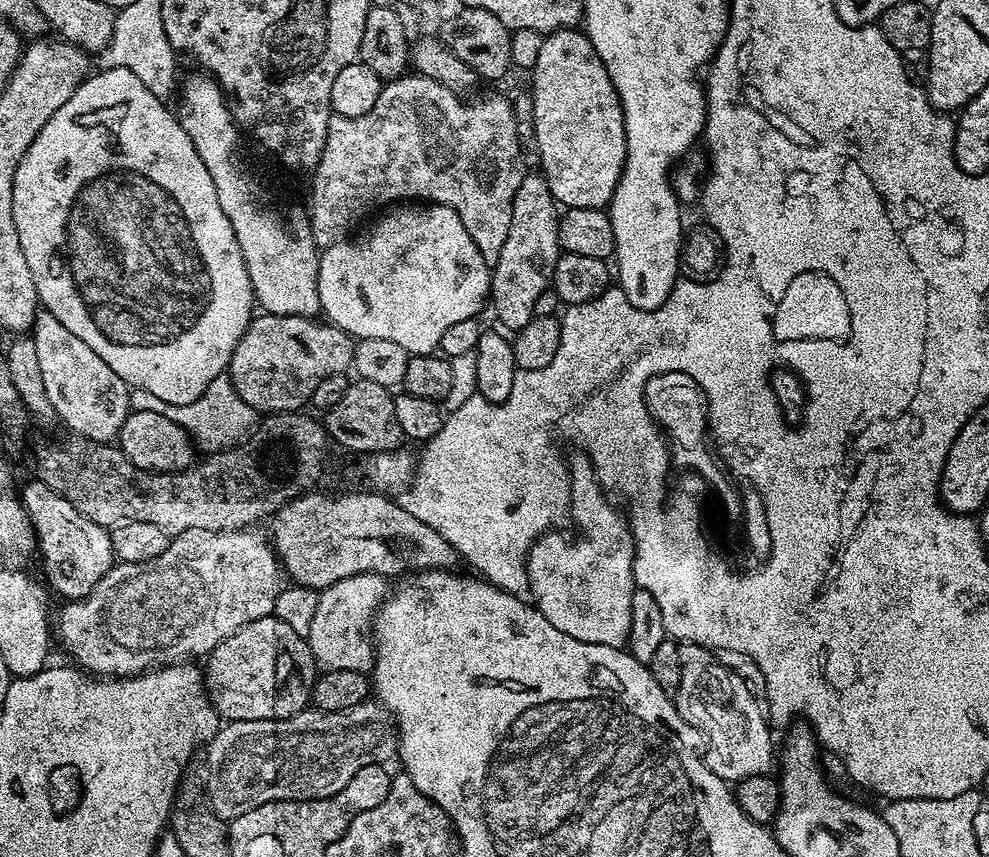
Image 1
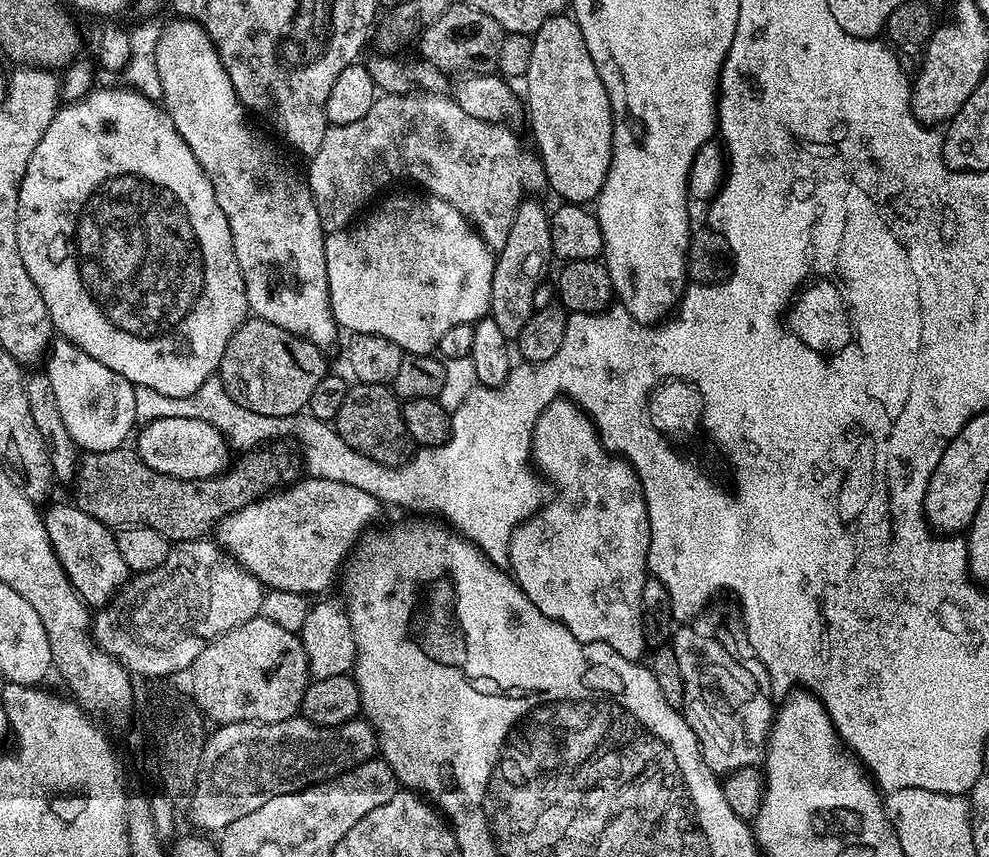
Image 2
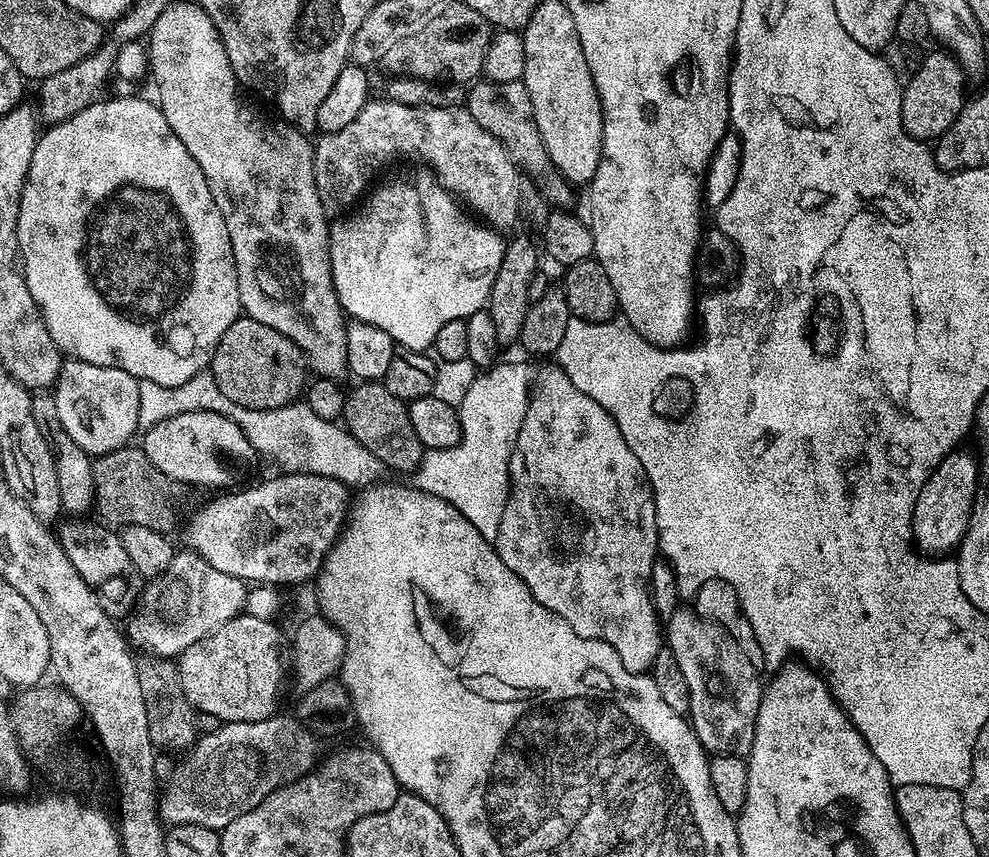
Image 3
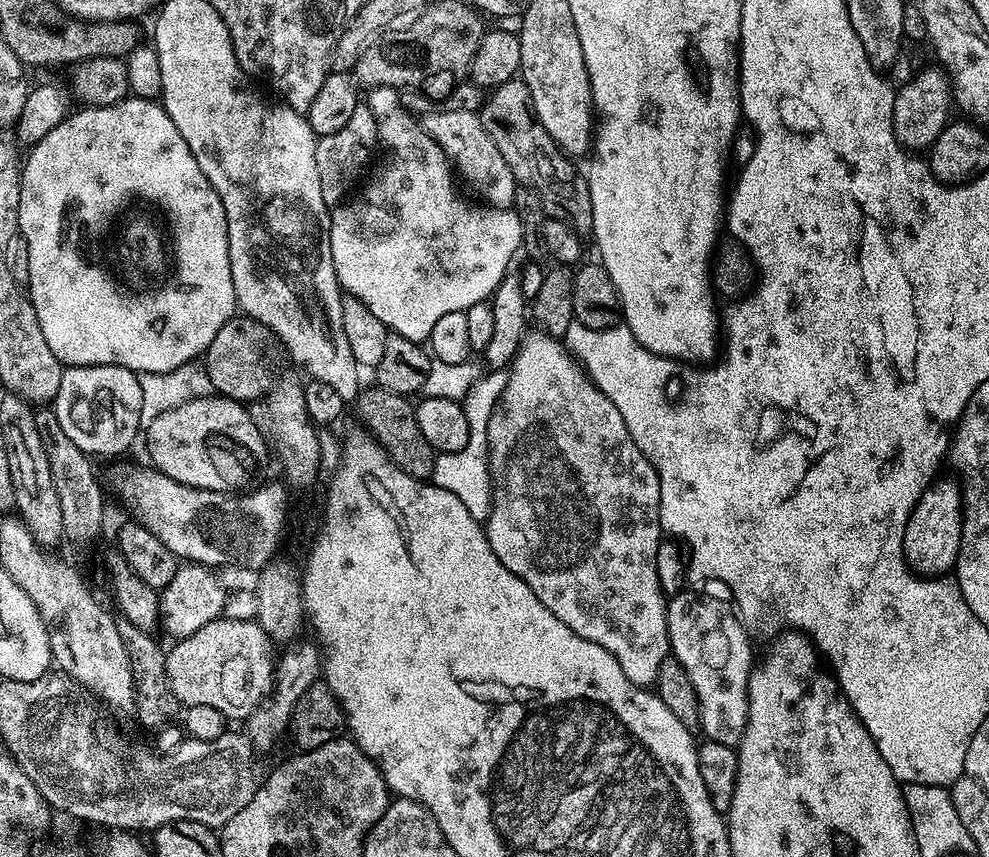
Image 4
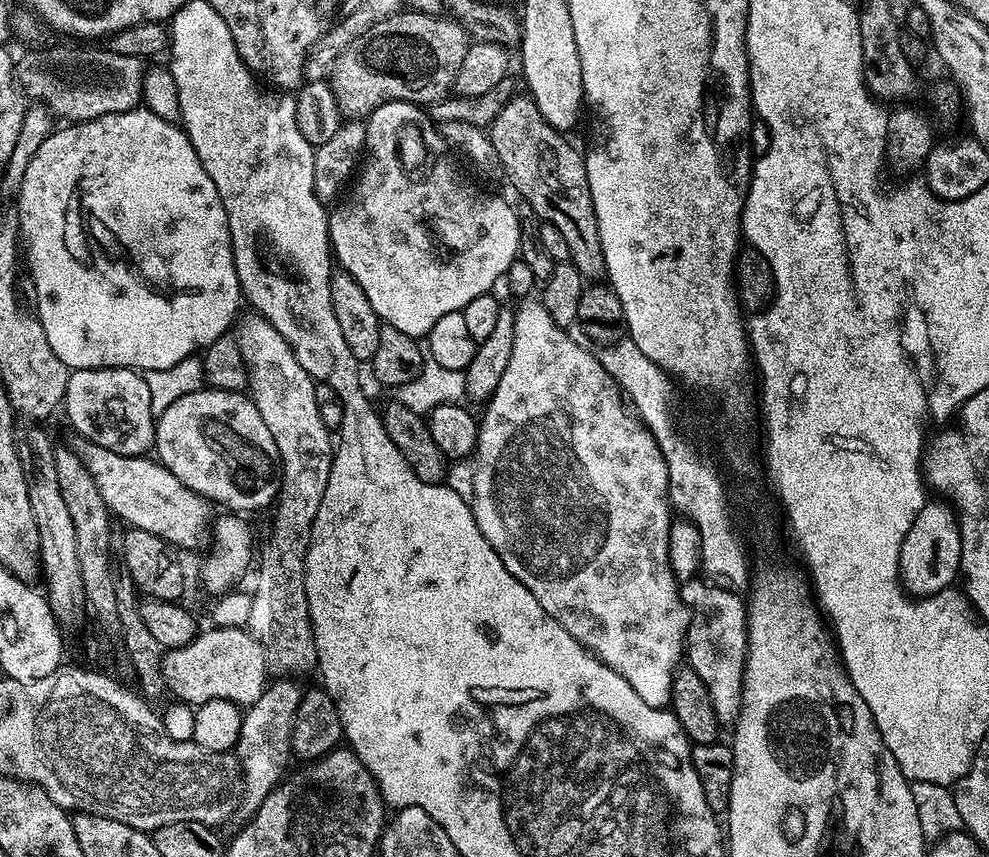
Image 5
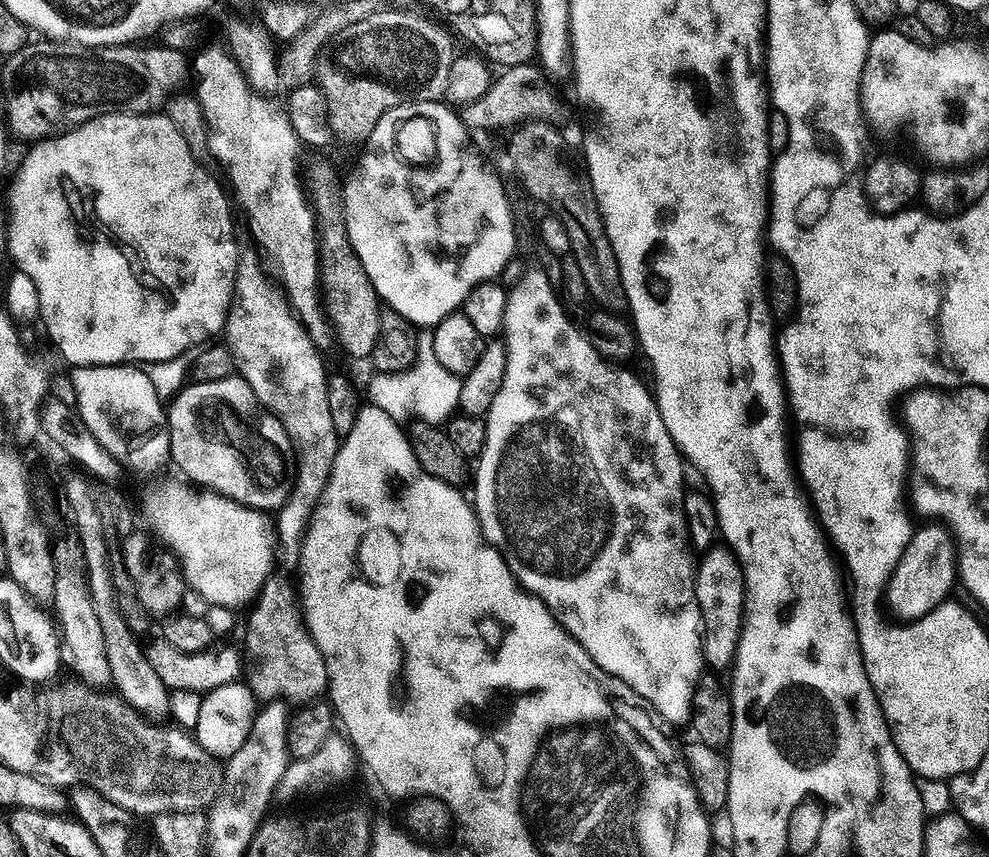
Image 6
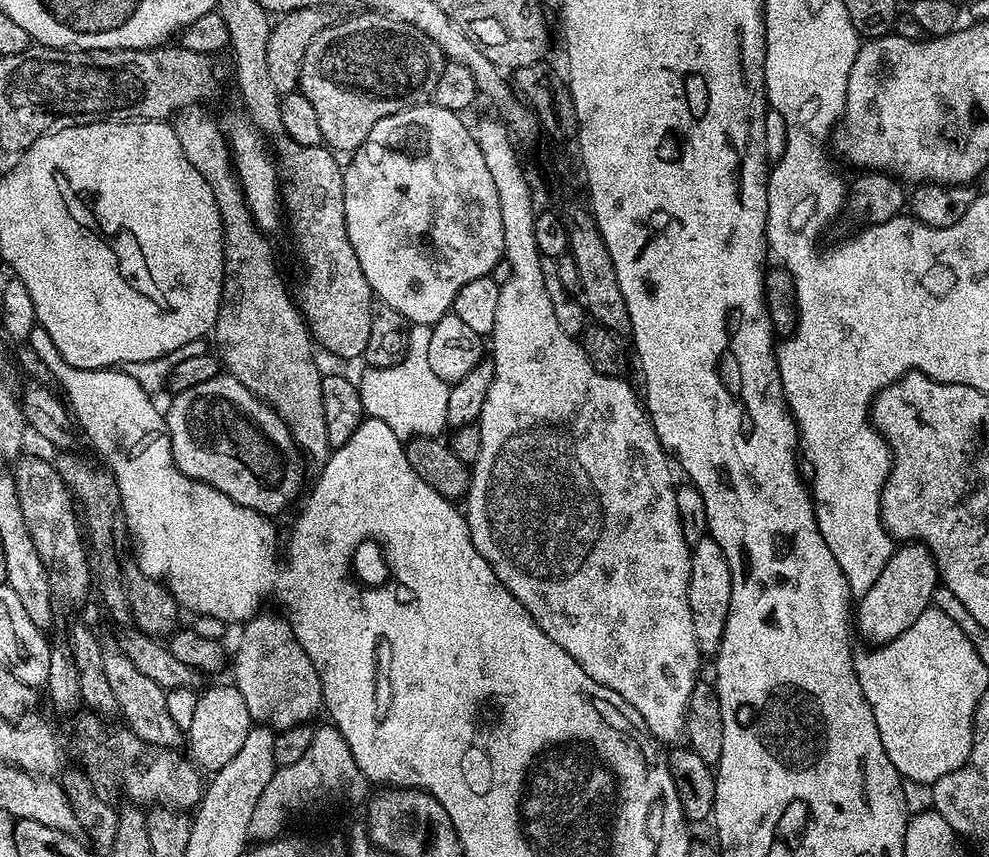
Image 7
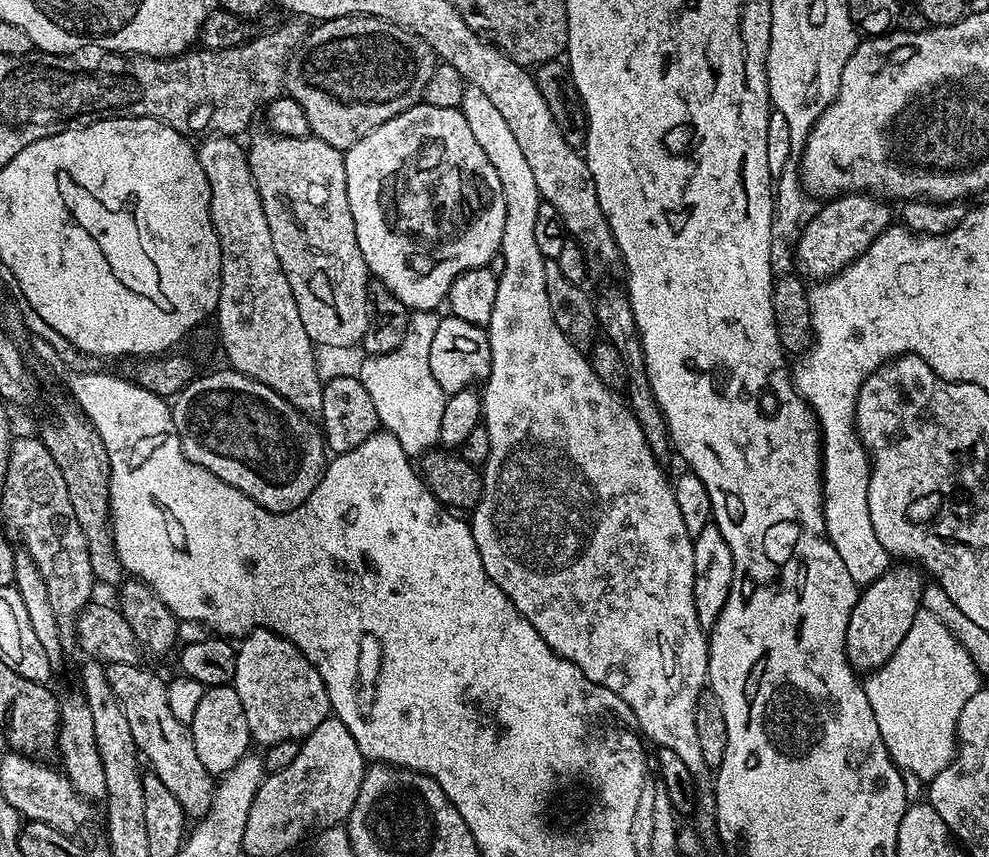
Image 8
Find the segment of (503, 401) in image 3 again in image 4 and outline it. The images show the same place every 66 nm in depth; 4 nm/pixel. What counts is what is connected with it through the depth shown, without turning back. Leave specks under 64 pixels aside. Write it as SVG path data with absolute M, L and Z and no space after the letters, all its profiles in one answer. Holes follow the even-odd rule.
M492 370L489 376L481 375L475 379L462 403L466 410L466 422L470 422L470 442L457 452L439 453L432 467L431 483L442 490L450 490L470 510L470 514L481 522L487 521L492 508L492 475L488 469L488 418L497 411L498 401L504 395L507 375L500 370Z

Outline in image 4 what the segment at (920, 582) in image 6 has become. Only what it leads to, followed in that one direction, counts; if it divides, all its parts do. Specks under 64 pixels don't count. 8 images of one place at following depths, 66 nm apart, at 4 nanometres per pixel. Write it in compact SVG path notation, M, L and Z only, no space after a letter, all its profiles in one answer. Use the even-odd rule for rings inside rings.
M933 479L918 498L914 510L908 514L908 525L902 530L902 555L908 559L908 566L913 572L924 578L940 578L951 573L956 566L960 553L960 535L964 525L964 498L959 479Z

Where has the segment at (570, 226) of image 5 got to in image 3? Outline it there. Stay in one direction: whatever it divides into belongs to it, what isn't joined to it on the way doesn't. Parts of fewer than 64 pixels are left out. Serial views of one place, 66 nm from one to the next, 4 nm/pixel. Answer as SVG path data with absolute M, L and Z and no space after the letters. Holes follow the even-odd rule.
M484 78L473 83L467 89L466 110L498 142L504 144L508 157L516 164L523 175L528 176L537 184L538 190L548 200L549 205L564 210L572 200L573 185L565 180L554 162L550 162L550 154L546 154L546 146L542 142L542 134L538 134L538 126L534 122L534 110L530 106L530 94L526 90L523 80L514 82L494 82Z

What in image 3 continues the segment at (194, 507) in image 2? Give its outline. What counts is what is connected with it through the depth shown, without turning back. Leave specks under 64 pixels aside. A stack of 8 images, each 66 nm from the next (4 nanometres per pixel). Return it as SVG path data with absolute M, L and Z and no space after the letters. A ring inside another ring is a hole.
M125 446L93 459L95 515L112 526L150 526L150 530L172 534L176 528L177 485L155 468L143 447L132 447Z

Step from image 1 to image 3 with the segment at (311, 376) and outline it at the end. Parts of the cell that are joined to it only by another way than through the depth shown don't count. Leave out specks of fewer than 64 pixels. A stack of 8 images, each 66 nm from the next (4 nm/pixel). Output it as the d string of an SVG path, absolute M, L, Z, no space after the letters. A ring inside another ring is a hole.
M241 315L230 324L229 329L222 334L218 346L215 347L208 371L214 376L218 390L228 397L230 402L244 409L276 409L291 403L299 390L303 389L308 375L304 353L296 343L290 341L273 327L265 326L257 319Z

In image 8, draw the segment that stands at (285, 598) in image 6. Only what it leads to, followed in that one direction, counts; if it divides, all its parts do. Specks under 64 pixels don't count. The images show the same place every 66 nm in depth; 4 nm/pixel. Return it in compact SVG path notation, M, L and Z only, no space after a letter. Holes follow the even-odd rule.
M256 628L239 641L236 648L234 687L241 698L242 709L245 710L251 739L261 746L287 740L299 742L309 736L314 726L318 726L318 722L322 722L330 714L328 687L322 682L318 670L301 654L298 646L268 628Z

